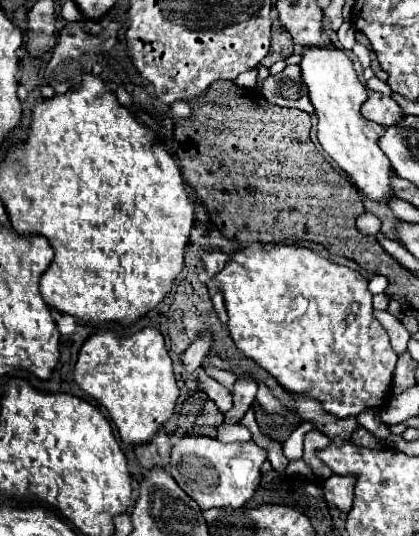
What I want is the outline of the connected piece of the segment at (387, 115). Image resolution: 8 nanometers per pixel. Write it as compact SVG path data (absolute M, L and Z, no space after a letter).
M373 92L367 102L363 102L361 114L381 126L391 126L403 118L403 110L399 108L399 104L391 96L383 96L379 92Z

